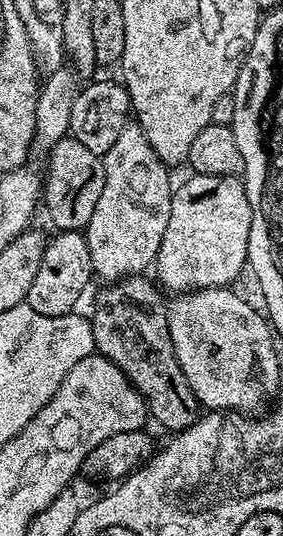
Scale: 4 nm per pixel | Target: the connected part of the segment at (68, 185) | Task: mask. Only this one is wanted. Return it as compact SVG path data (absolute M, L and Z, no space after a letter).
M66 135L46 154L47 175L42 182L41 201L47 204L47 213L59 231L86 230L93 219L93 207L101 199L101 187L105 187L105 171L100 154L89 151L77 139Z

